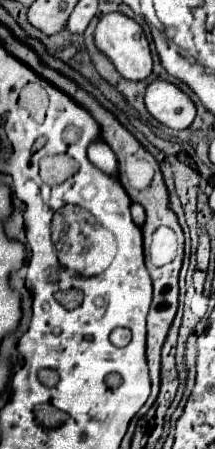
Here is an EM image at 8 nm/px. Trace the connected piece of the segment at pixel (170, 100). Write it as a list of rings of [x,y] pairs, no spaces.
[[[167,81],[149,83],[143,101],[147,111],[169,129],[183,131],[195,119],[193,101],[173,83]]]

